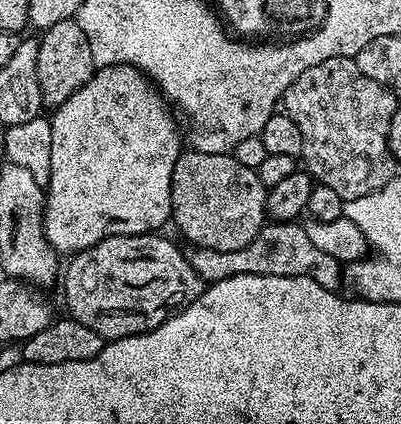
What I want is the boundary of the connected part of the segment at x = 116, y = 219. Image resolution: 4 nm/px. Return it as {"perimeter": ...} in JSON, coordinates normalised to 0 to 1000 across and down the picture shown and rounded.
{"perimeter":[[[259,153],[239,160],[237,172],[162,243],[135,259],[137,276],[125,278],[132,309],[132,347],[127,349],[127,429],[112,441],[112,491],[107,498],[107,533],[117,571],[150,601],[185,601],[204,587],[239,578],[264,559],[329,559],[344,550],[384,550],[404,542],[406,528],[426,521],[426,434],[431,432],[431,394],[441,384],[451,344],[446,344],[446,304],[426,278],[429,259],[404,217],[382,205],[379,193],[332,153]]]}

